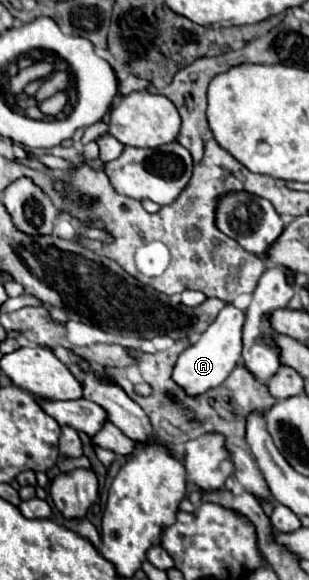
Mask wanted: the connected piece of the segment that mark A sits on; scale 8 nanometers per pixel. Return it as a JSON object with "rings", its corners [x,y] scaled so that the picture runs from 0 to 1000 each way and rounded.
{"rings":[[[735,524],[696,555],[650,576],[650,583],[612,597],[605,603],[586,607],[586,614],[566,624],[560,634],[560,659],[605,679],[605,683],[650,683],[670,672],[715,666],[722,655],[748,645],[748,638],[773,628],[780,621],[780,569],[793,555],[793,538],[767,534],[754,524]]]}

